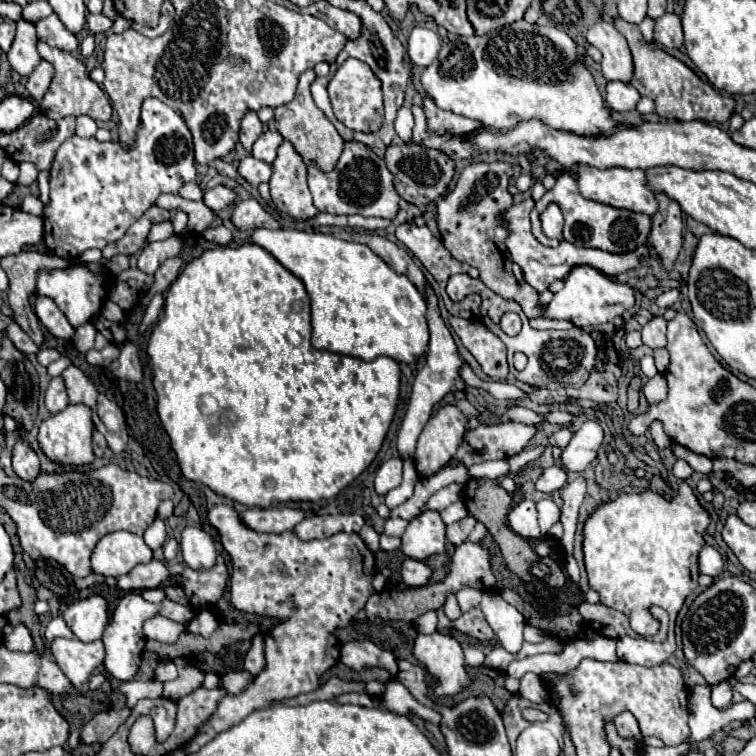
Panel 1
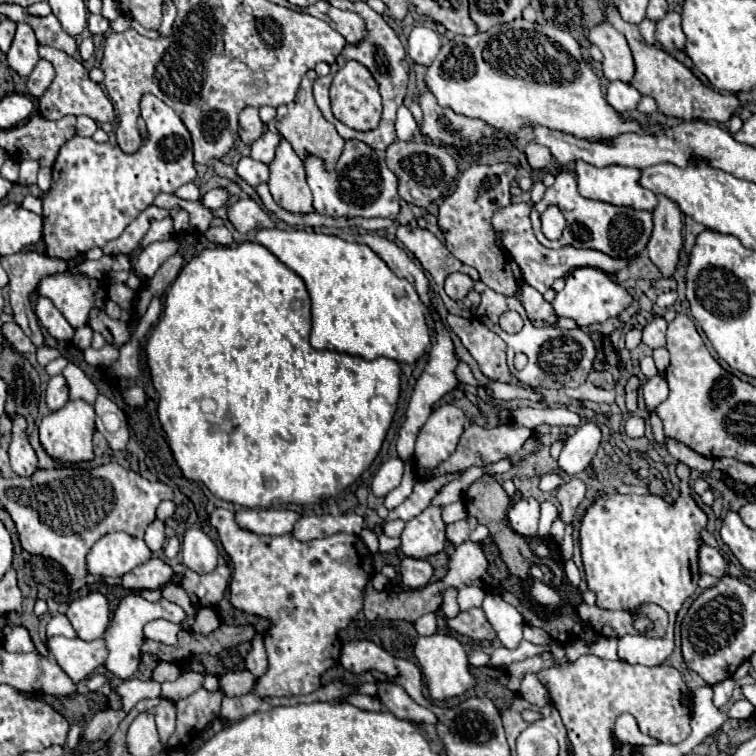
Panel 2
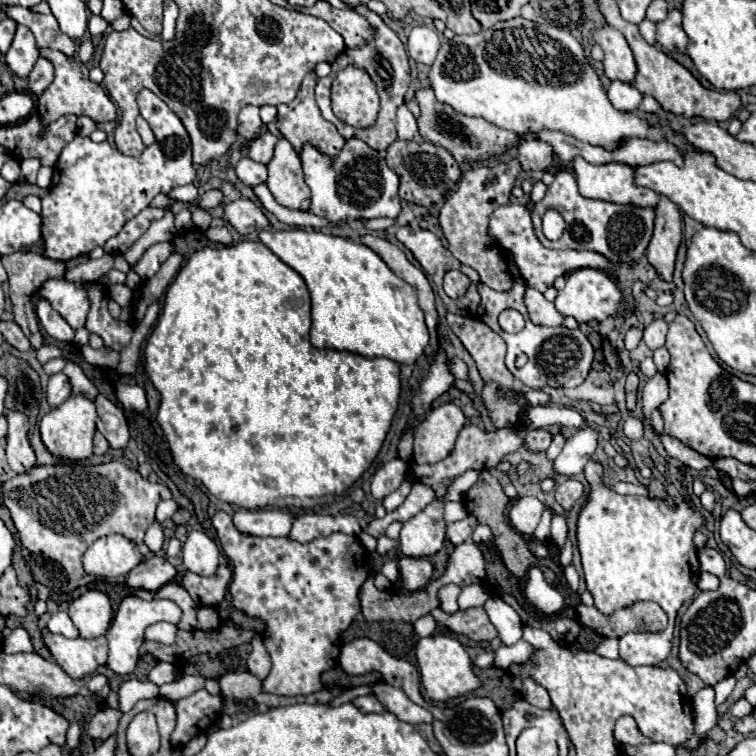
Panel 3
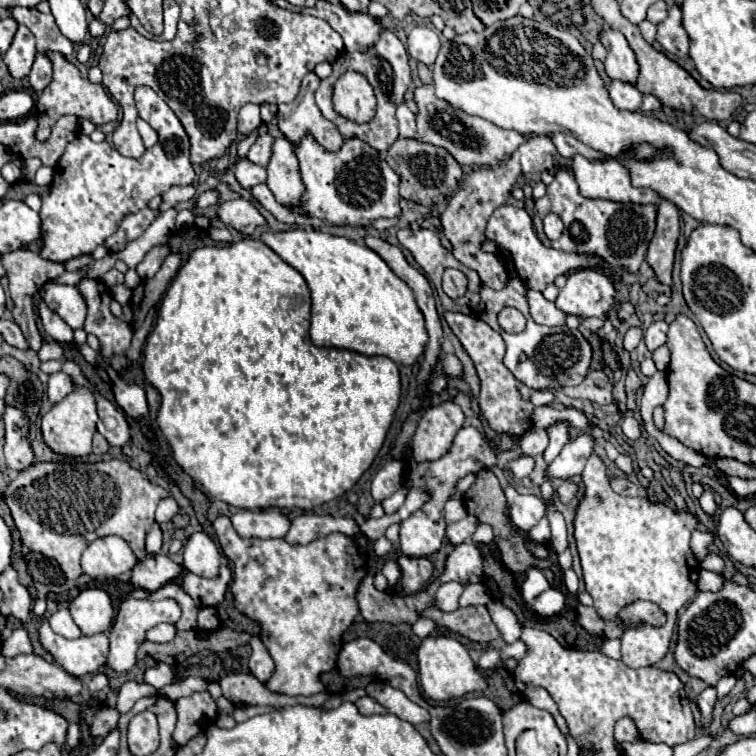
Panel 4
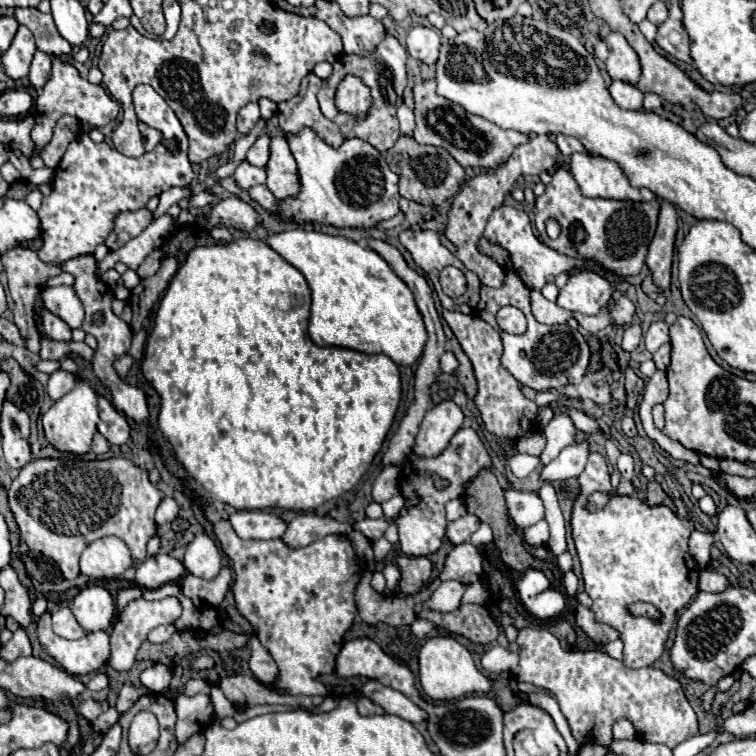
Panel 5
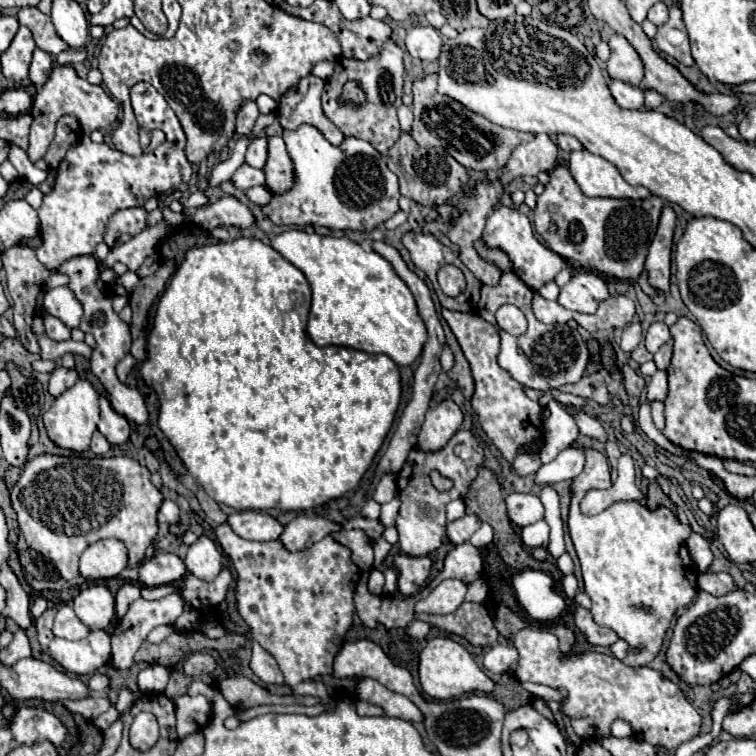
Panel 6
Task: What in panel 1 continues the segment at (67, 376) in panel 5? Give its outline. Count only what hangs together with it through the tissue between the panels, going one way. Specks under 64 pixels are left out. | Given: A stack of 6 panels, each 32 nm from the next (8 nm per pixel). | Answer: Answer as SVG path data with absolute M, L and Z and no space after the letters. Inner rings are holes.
M60 376L52 378L50 386L46 390L46 408L50 414L56 414L56 412L64 410L66 406L68 406L68 394L66 394L64 380Z

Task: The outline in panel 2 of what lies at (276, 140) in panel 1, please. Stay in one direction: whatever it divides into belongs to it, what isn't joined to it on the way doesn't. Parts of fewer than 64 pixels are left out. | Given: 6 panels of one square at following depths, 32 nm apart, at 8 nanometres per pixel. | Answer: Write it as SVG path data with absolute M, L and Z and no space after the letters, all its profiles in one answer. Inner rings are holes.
M264 132L254 144L252 144L252 150L250 150L250 156L258 162L264 162L264 164L270 164L274 160L274 150L280 142L280 134L272 134L272 132Z

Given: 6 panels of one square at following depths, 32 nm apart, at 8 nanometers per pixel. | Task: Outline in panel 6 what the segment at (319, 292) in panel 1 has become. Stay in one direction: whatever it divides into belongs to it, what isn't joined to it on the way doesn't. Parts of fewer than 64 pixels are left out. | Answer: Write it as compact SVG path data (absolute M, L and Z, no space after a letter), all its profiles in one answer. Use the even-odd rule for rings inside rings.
M288 230L272 236L272 248L304 272L312 288L308 334L316 346L348 346L370 354L386 354L398 366L410 366L422 352L426 328L408 286L378 252L364 252L348 238Z

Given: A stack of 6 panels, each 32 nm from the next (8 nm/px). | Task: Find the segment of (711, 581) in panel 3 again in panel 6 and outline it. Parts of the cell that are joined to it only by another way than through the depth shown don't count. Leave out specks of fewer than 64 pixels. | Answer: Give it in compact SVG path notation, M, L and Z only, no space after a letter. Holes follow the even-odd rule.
M712 572L700 574L698 586L700 586L702 590L706 590L708 594L712 594L712 596L724 596L724 594L728 594L730 590L738 588L738 586L734 584L734 578L732 578L730 574L724 574L724 572L720 572L720 574L712 574Z

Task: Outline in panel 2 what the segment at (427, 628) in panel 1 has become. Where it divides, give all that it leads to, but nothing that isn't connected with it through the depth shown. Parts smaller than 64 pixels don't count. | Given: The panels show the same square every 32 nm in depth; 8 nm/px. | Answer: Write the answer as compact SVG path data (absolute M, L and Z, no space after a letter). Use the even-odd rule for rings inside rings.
M424 614L420 620L414 622L414 628L420 636L430 636L436 632L436 616L434 614Z

